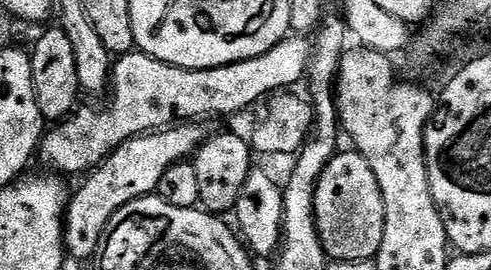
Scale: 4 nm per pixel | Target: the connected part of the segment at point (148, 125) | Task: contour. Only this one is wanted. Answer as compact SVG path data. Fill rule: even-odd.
M288 36L261 56L253 56L249 60L218 66L212 70L186 70L180 66L165 64L142 52L122 55L113 66L109 87L111 99L104 106L80 105L74 113L64 118L62 122L52 125L44 133L41 143L41 158L43 154L43 162L47 165L44 167L63 176L68 176L67 174L83 176L104 162L122 142L135 138L138 134L162 130L176 125L180 120L203 120L206 114L239 114L242 110L249 109L254 102L262 103L268 96L284 88L295 88L299 81L302 83L307 67L311 65L312 53L313 42L310 37Z

